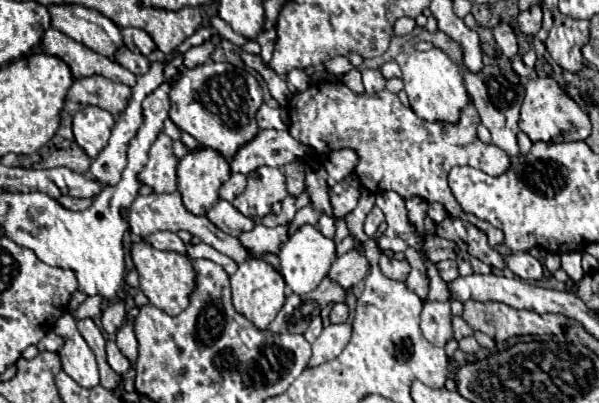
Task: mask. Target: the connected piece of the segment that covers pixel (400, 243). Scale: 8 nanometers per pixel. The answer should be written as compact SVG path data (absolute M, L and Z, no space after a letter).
M394 191L378 193L376 205L382 209L382 213L386 215L386 223L388 223L386 232L376 238L380 251L391 250L394 253L406 251L408 247L420 247L420 243L424 243L430 237L430 233L426 237L420 237L416 233L416 227L408 219L404 199L396 195Z

